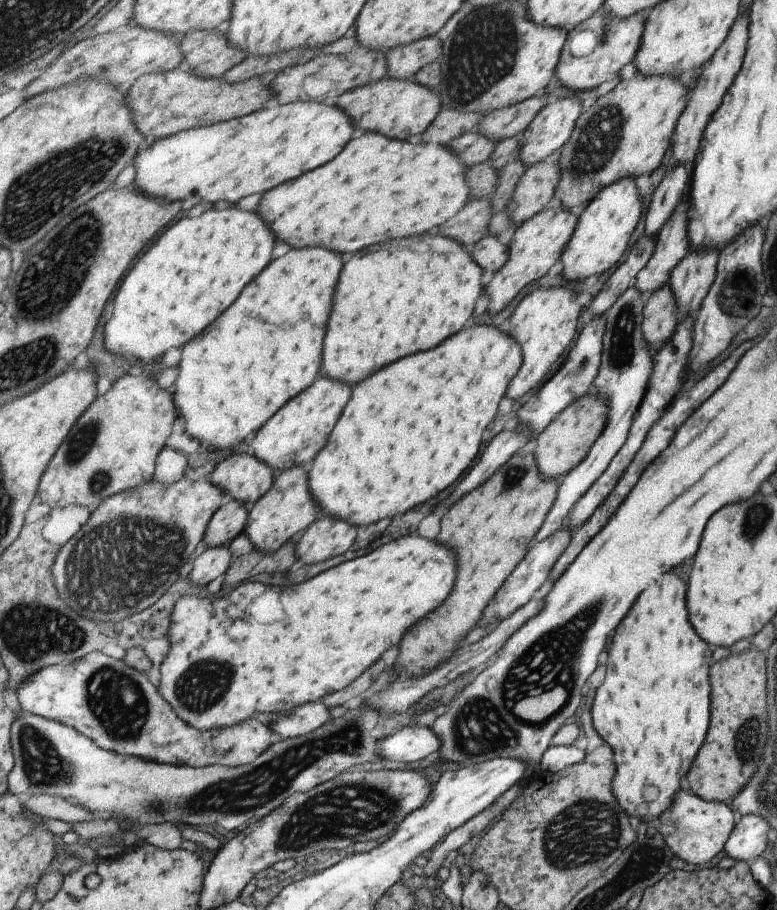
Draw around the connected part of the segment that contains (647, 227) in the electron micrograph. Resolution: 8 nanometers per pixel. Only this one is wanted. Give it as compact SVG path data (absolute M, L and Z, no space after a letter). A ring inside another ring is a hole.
M677 163L673 167L672 164L671 173L663 175L651 194L647 212L645 212L643 233L653 237L655 240L659 229L663 226L664 220L675 207L681 206L679 204L679 196L681 196L683 188L685 188L683 184L685 184L683 165Z

